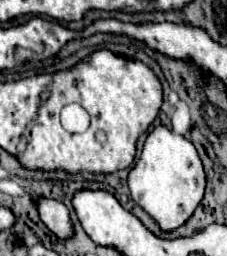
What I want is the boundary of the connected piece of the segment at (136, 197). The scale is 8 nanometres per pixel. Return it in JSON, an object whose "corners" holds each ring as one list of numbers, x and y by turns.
{"corners":[[154,126,146,136,140,158,128,172,132,200,142,206,162,230,174,230,182,226,198,208,204,196,204,186,206,176,194,144,180,134,174,134,166,126]]}

